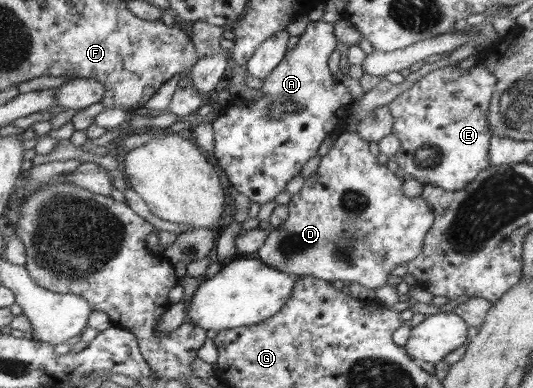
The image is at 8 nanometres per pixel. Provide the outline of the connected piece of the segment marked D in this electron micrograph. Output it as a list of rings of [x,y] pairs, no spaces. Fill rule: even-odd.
[[[351,128],[350,131],[346,130],[341,132],[329,152],[320,160],[315,174],[305,179],[304,185],[295,195],[294,201],[287,204],[287,220],[279,226],[273,226],[263,246],[260,246],[259,250],[256,250],[257,258],[261,259],[261,262],[269,264],[269,267],[276,267],[277,271],[283,271],[291,276],[309,276],[323,281],[333,282],[340,280],[344,281],[345,284],[350,283],[353,286],[364,286],[366,289],[373,291],[379,287],[386,286],[387,280],[389,280],[390,277],[389,273],[395,267],[405,265],[407,262],[412,262],[421,254],[424,245],[424,236],[433,226],[435,218],[432,207],[427,204],[427,201],[423,197],[416,196],[409,198],[409,196],[403,194],[403,188],[401,188],[401,186],[403,186],[403,176],[399,178],[395,172],[391,172],[391,170],[387,168],[387,164],[383,166],[383,164],[377,162],[377,158],[375,158],[375,156],[371,154],[371,150],[369,150],[368,140],[359,136],[359,133],[354,128]]]

